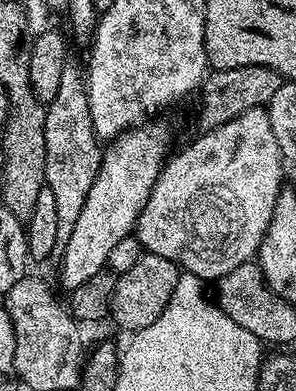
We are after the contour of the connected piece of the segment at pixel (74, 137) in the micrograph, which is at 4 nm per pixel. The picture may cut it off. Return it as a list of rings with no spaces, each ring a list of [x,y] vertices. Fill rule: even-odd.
[[[69,63],[61,71],[57,95],[53,95],[46,106],[45,187],[53,191],[53,200],[57,207],[57,243],[53,247],[53,254],[62,255],[65,245],[73,235],[73,223],[77,223],[81,207],[85,207],[89,187],[93,187],[93,179],[97,179],[97,171],[103,162],[103,149],[100,138],[95,135],[93,119],[89,115],[87,82],[75,63]]]

